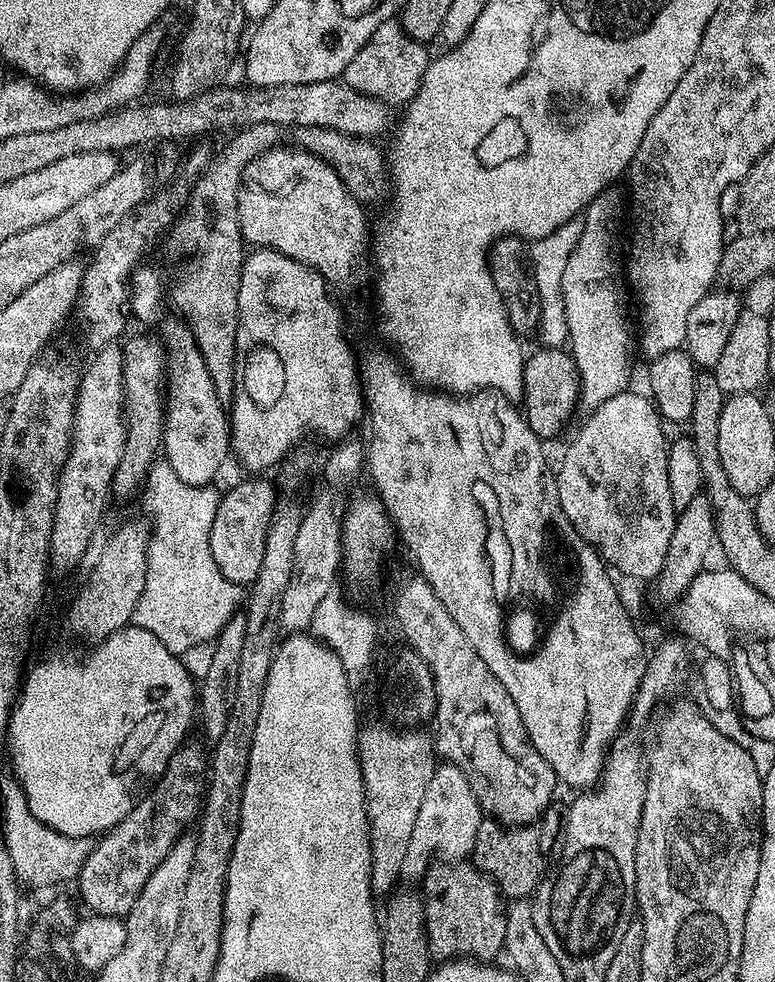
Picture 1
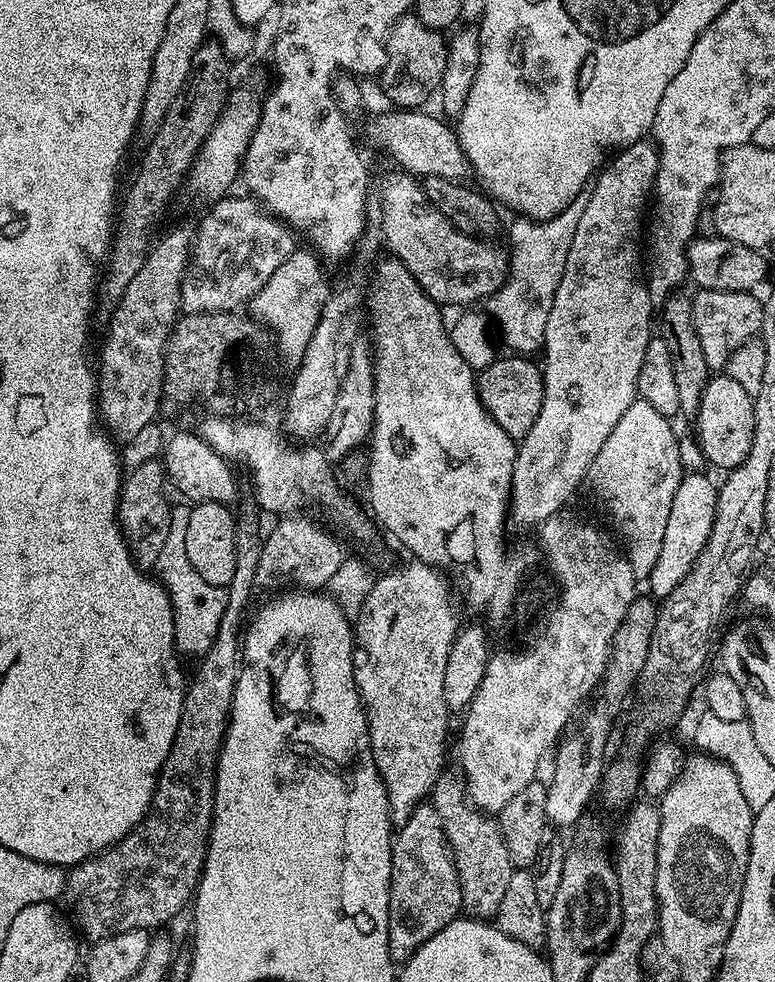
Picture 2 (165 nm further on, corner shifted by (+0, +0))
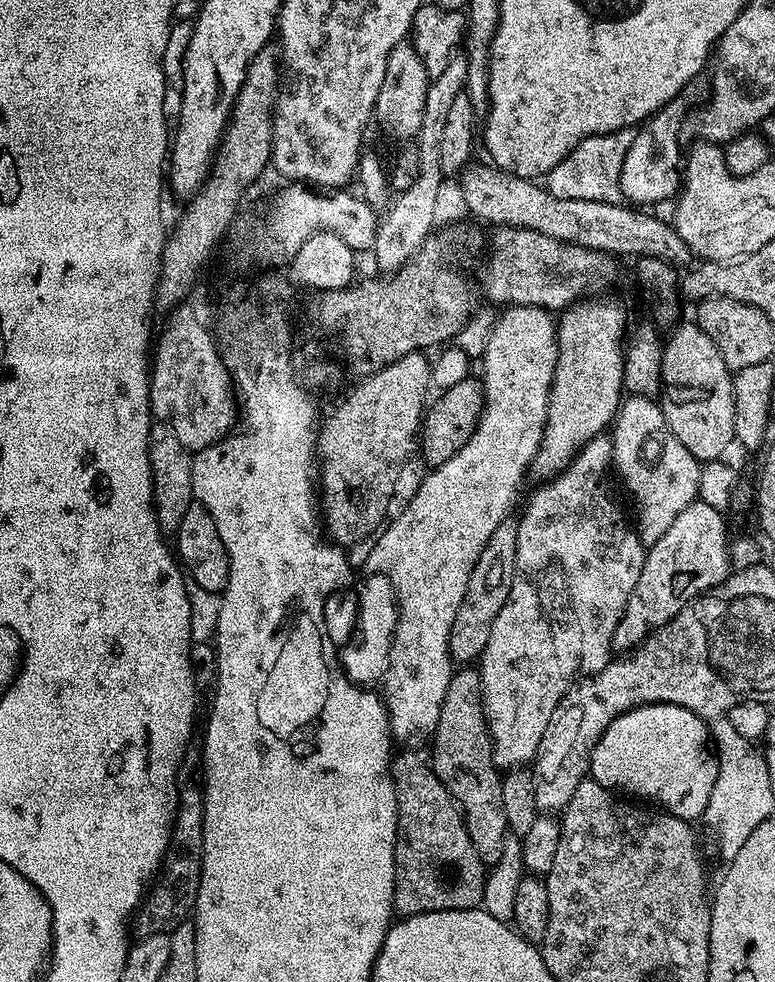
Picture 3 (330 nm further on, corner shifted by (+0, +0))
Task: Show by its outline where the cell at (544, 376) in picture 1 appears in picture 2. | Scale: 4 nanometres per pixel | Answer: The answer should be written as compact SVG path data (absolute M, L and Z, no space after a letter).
M504 354L501 358L493 359L492 363L479 369L476 377L476 393L480 399L480 405L506 430L511 440L517 442L530 434L530 426L538 422L538 410L542 410L542 398L544 397L544 374L539 363L535 359L524 354Z

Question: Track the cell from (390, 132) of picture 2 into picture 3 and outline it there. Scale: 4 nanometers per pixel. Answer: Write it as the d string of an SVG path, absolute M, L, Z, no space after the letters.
M487 163L475 164L466 167L459 177L460 192L464 195L465 206L478 219L485 220L486 223L492 224L491 226L534 230L538 234L546 234L550 238L558 238L562 242L570 242L583 248L593 248L617 258L650 256L662 258L675 266L689 263L687 260L690 259L690 253L686 242L682 242L682 238L669 221L667 224L666 221L651 216L648 213L651 211L637 210L623 203L554 198L554 194L550 194L547 187L540 185L539 188L535 179L515 176Z

